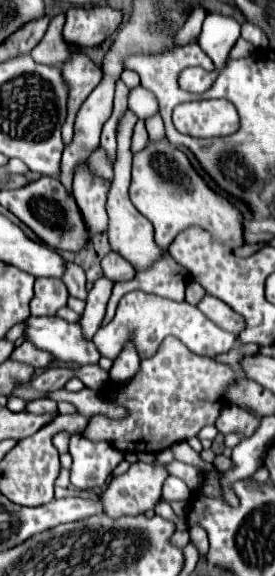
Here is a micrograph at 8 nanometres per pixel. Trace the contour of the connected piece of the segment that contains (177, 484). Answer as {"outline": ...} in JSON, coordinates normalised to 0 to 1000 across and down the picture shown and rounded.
{"outline":[[[611,826],[596,844],[589,844],[589,868],[596,872],[640,872],[640,868],[684,868],[684,865],[691,865],[684,844],[669,844],[669,837],[655,830]]]}

